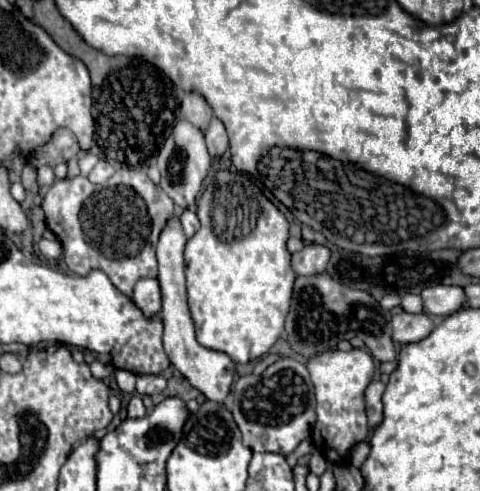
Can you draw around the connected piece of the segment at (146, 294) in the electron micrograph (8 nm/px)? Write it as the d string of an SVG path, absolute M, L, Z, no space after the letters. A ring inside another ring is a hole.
M141 278L135 284L133 296L131 300L135 302L135 306L147 316L155 316L161 312L161 292L159 292L159 282L153 278Z

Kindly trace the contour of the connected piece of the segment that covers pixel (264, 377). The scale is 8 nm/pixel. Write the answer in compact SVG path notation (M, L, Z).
M279 358L261 376L255 374L241 376L233 384L231 412L243 434L243 442L247 442L247 446L253 452L277 452L289 456L305 438L309 438L311 426L315 424L315 392L305 364L301 364L295 358Z

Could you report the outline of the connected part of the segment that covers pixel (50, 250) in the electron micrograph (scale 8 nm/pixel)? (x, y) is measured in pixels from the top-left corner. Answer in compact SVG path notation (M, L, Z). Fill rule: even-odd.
M45 238L39 242L39 250L49 260L57 260L61 256L61 252L63 252L61 244L57 240L45 240Z

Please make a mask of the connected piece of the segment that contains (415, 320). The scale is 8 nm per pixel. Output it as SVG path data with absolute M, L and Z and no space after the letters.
M401 312L393 316L393 340L399 344L411 344L423 340L433 330L433 322L427 314Z

